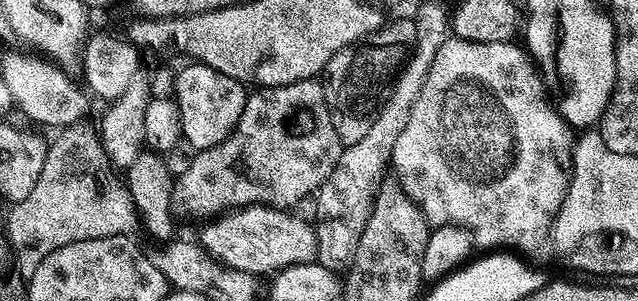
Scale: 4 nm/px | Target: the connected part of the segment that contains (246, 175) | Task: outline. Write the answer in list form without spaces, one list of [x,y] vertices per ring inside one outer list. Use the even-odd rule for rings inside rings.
[[[249,98],[243,105],[239,121],[232,129],[230,136],[212,148],[199,150],[191,158],[186,171],[177,176],[173,182],[170,199],[177,210],[180,208],[192,215],[210,215],[206,217],[212,217],[251,205],[261,204],[267,207],[275,205],[276,201],[272,201],[272,197],[268,197],[268,193],[264,193],[264,189],[260,189],[260,181],[256,181],[256,177],[252,177],[252,169],[248,169],[248,161],[244,161],[244,141],[240,141],[240,153],[228,153],[228,149],[224,149],[224,145],[232,145],[232,141],[236,141],[236,137],[240,137],[239,125],[244,125],[243,113],[248,113],[246,105],[252,105]]]

